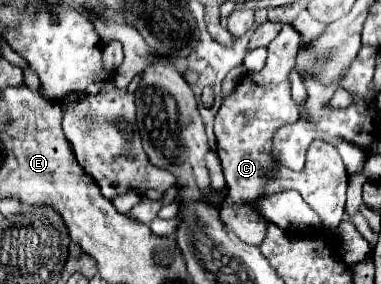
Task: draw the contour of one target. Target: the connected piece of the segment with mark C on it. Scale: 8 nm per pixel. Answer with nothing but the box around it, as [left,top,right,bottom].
[215,25,347,245]

